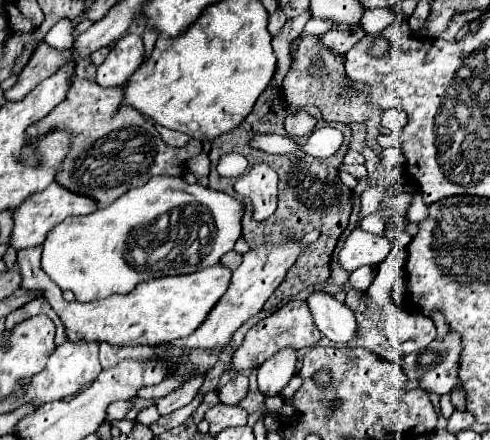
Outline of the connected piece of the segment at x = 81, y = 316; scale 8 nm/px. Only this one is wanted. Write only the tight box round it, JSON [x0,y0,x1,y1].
[18,246,232,344]

